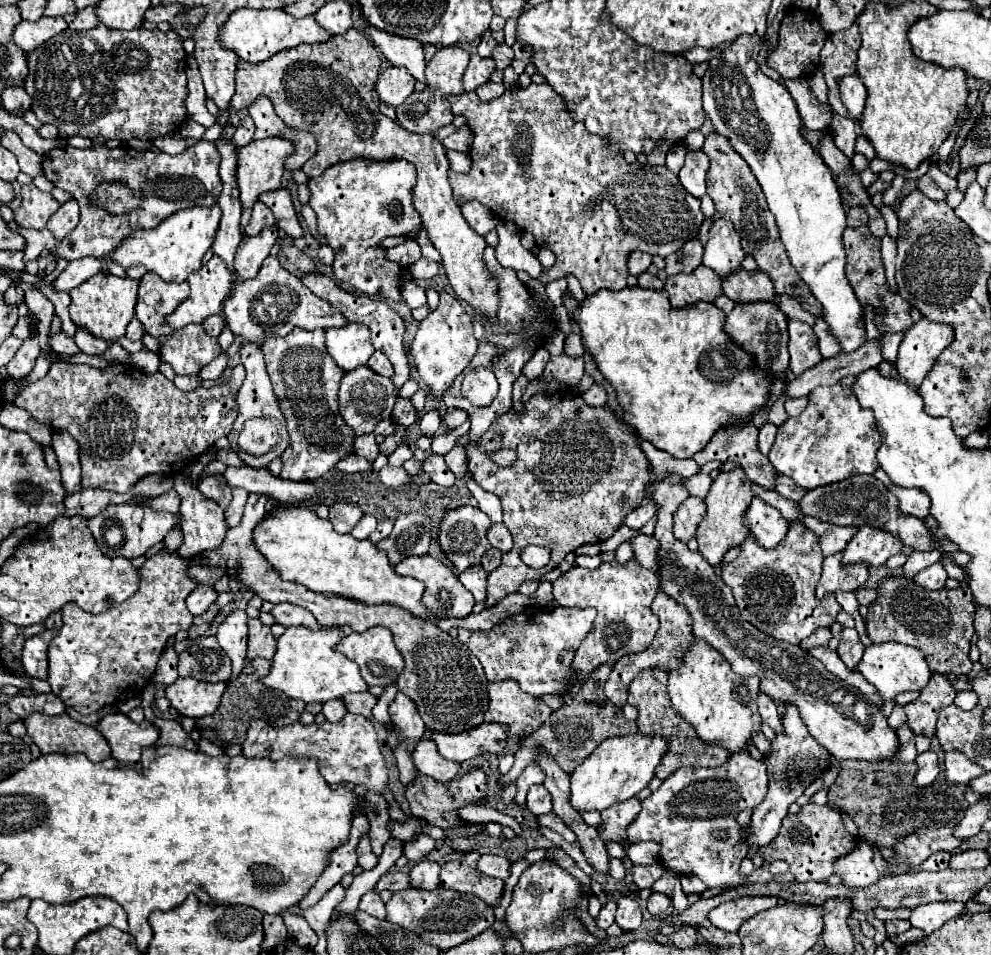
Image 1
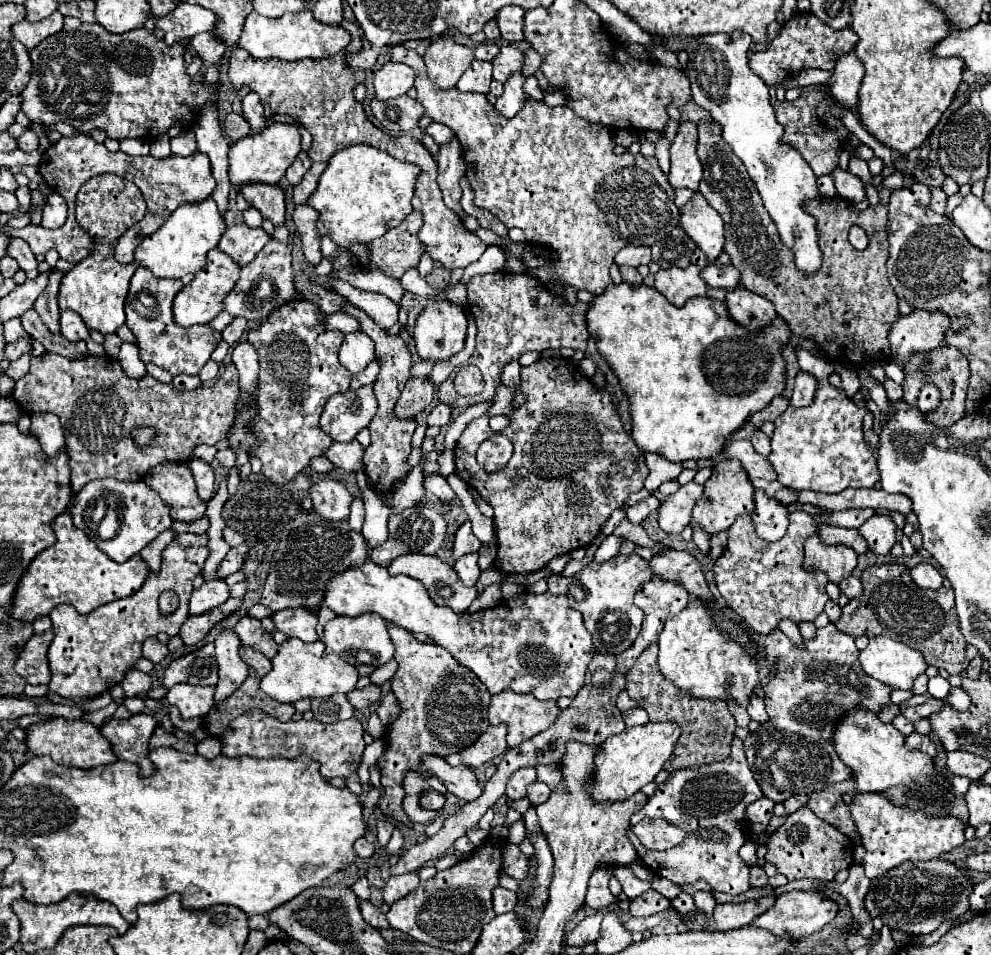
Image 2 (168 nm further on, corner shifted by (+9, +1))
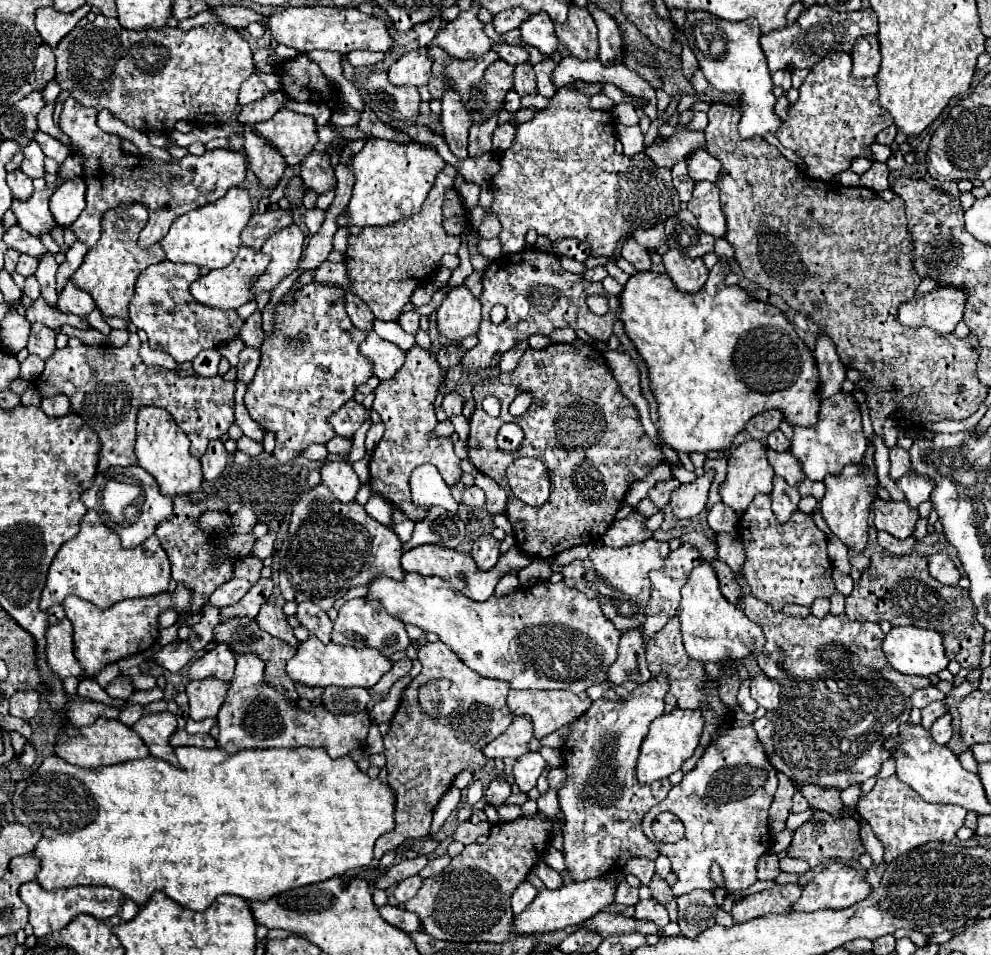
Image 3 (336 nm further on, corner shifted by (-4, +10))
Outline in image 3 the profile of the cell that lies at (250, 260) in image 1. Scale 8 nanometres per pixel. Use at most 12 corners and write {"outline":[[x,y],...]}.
{"outline":[[280,208],[254,214],[240,234],[260,250],[270,236],[292,224]]}

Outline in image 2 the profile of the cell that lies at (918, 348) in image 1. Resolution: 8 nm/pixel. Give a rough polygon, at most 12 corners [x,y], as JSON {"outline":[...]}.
{"outline":[[913,309],[889,331],[893,361],[941,345],[951,321]]}

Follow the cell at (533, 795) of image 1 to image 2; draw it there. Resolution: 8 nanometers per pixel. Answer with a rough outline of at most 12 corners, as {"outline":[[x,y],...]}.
{"outline":[[535,781],[527,789],[527,799],[533,805],[549,799],[545,783]]}

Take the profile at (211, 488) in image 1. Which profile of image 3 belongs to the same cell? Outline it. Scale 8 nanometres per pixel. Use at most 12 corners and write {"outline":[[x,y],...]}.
{"outline":[[212,440],[200,458],[206,480],[218,480],[228,452]]}

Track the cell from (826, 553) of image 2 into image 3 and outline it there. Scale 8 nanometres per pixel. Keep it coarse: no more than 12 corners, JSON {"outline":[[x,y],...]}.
{"outline":[[856,468],[824,480],[822,518],[842,544],[866,548],[876,476]]}

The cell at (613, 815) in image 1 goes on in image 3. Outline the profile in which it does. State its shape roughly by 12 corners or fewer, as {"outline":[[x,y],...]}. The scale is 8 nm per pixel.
{"outline":[[666,676],[592,702],[562,748],[574,882],[658,858],[642,816],[672,784],[636,780]]}

